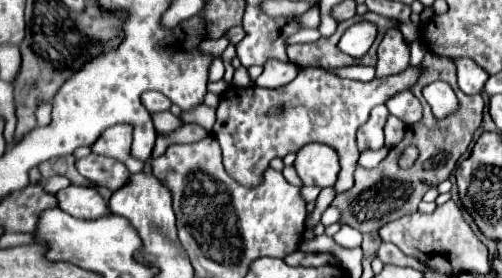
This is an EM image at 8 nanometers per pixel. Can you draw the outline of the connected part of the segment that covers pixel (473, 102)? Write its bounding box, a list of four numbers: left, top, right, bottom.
[332,51,484,233]

